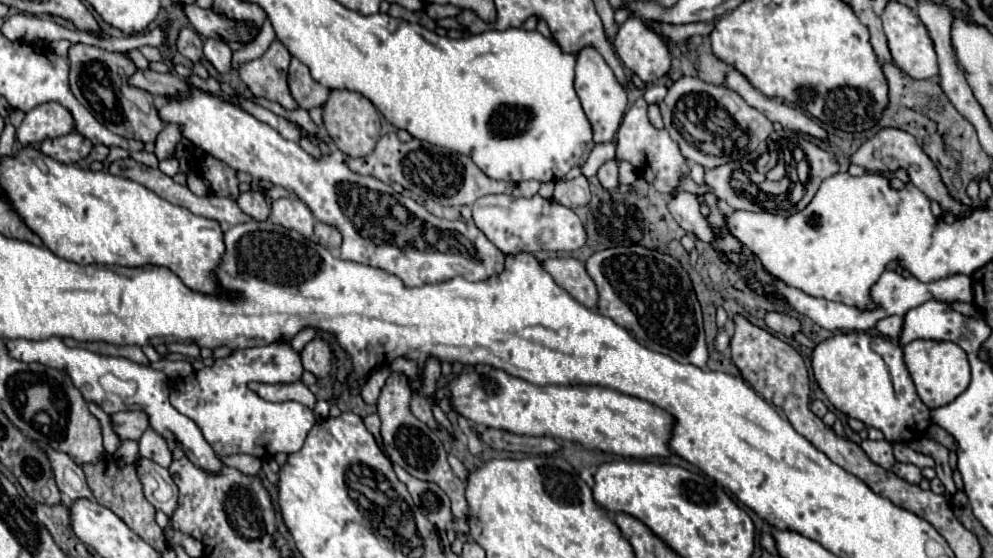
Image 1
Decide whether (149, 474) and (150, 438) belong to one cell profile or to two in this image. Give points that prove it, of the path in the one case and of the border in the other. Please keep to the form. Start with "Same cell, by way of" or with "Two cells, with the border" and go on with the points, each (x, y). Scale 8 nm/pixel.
Two cells, with the border (139, 457), (149, 459), (150, 461), (153, 461), (154, 463), (160, 465), (160, 467), (163, 467), (164, 469), (169, 469)

